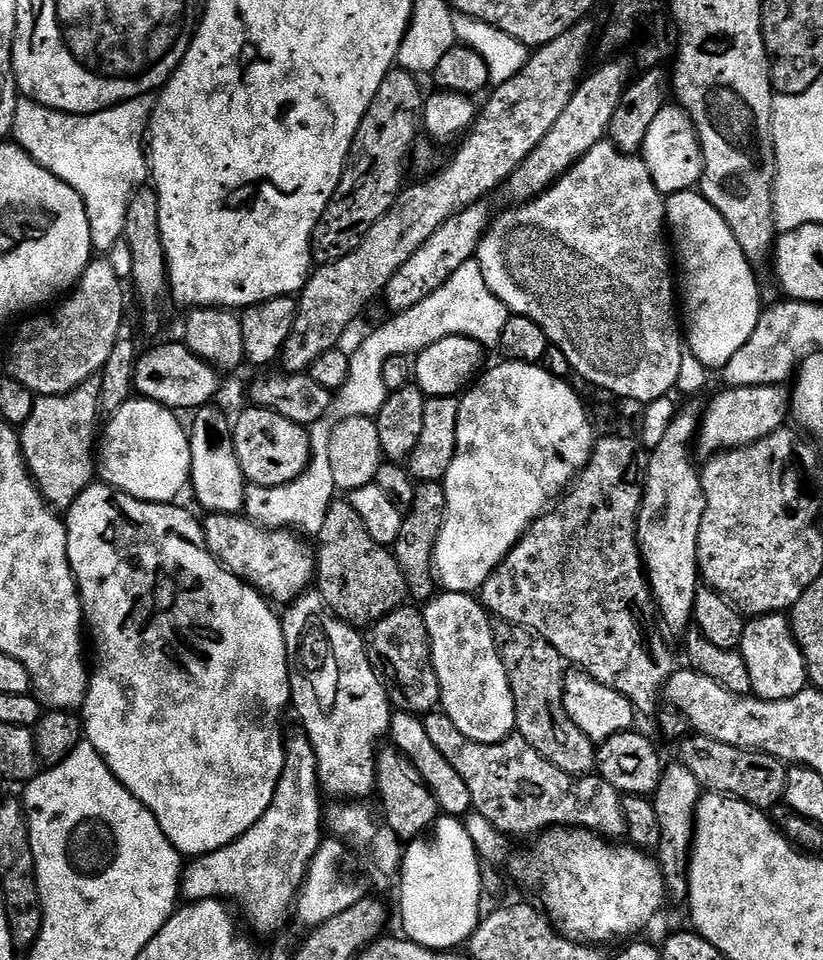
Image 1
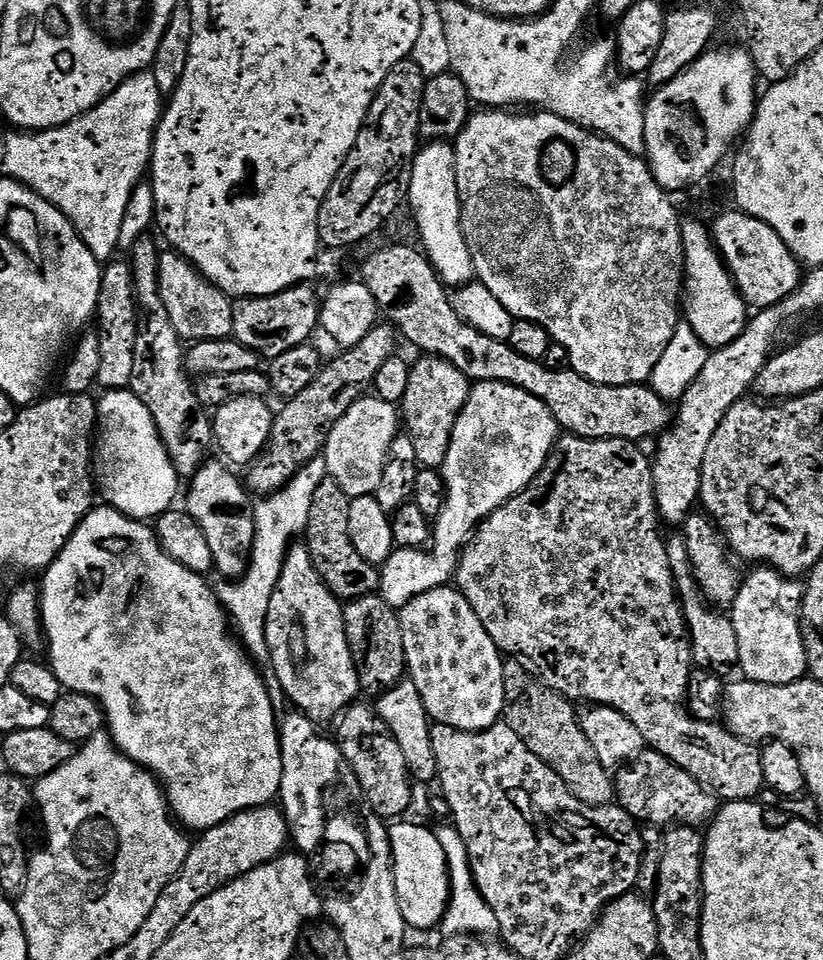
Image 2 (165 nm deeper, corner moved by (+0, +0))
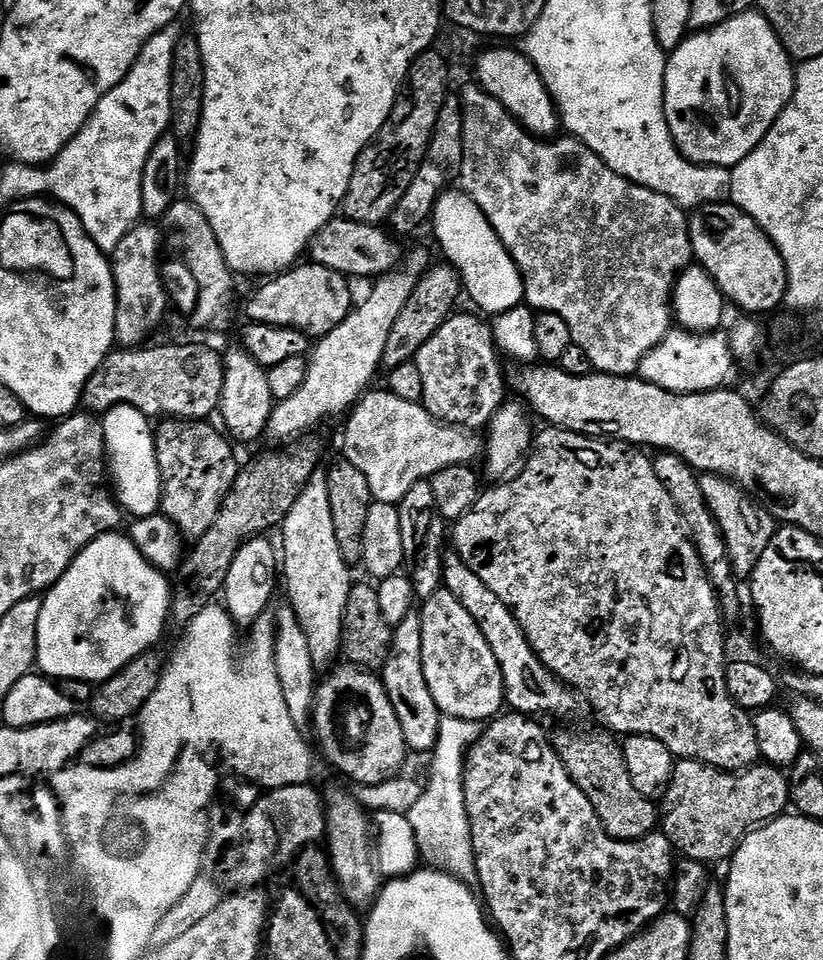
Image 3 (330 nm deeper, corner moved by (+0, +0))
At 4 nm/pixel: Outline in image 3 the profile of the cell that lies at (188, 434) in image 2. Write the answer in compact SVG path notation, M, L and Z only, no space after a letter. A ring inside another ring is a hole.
M164 418L159 424L160 429L158 426L154 432L162 482L159 511L170 518L170 522L174 522L185 541L195 542L202 538L202 534L206 534L206 530L210 530L210 526L214 526L214 518L218 518L218 510L222 510L222 502L230 494L242 464L236 461L236 452L231 448L233 445L229 437L222 434L219 427L211 428L211 423Z

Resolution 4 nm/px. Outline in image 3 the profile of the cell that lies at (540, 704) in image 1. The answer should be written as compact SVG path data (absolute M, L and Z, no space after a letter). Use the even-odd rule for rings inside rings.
M599 731L588 732L585 736L579 736L576 732L558 733L554 736L556 754L562 758L566 770L572 775L572 780L582 790L582 794L590 798L590 806L594 806L606 834L610 834L615 840L639 842L643 836L653 835L657 831L657 805L638 794L638 789L626 770L624 750L617 737L611 731Z

